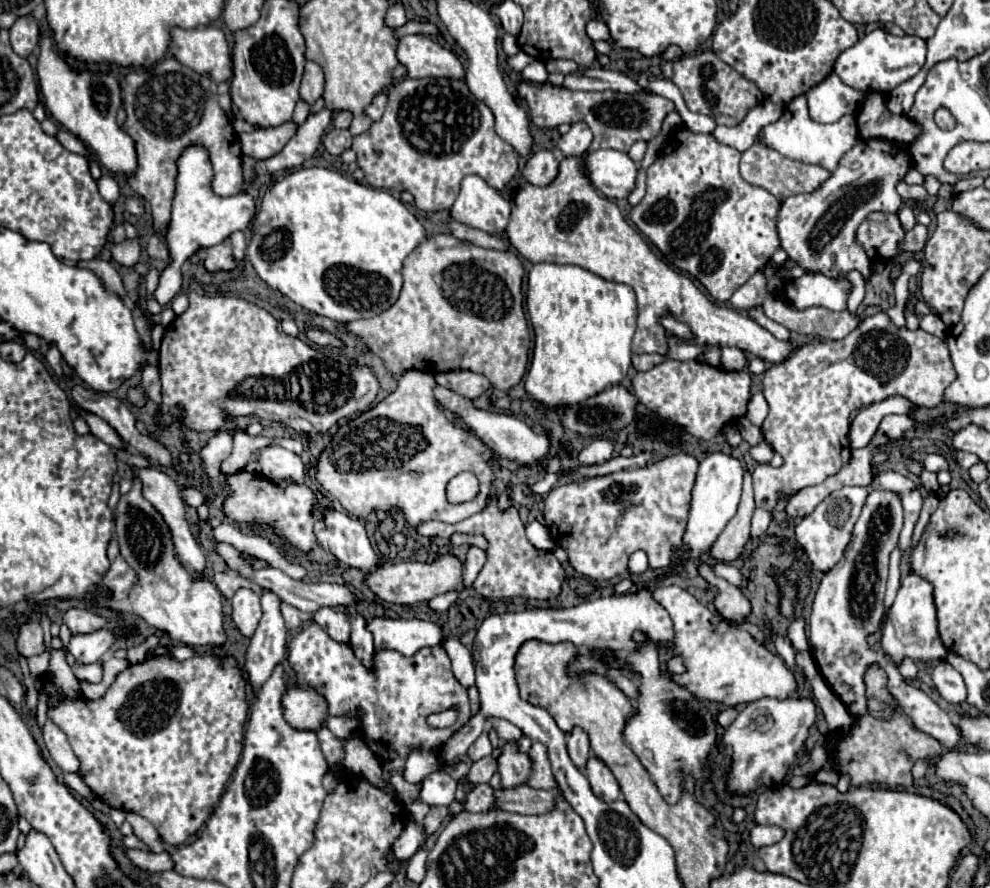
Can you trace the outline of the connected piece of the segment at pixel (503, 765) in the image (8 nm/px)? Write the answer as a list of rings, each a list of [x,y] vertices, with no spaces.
[[[504,742],[502,756],[498,758],[498,772],[504,788],[524,786],[528,782],[528,774],[532,774],[532,762],[526,754],[520,754],[514,748],[514,742]]]

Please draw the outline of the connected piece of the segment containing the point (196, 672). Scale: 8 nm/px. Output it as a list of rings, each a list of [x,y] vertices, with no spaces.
[[[170,654],[152,656],[120,672],[100,700],[60,696],[50,674],[42,674],[40,682],[48,702],[48,720],[68,736],[74,754],[82,762],[82,780],[102,802],[110,808],[144,816],[154,824],[160,840],[170,846],[184,844],[202,828],[216,808],[242,754],[248,700],[246,680],[234,658],[206,656],[182,662]]]

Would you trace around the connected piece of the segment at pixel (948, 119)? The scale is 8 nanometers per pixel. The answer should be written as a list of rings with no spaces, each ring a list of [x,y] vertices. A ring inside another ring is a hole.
[[[938,108],[938,110],[936,110],[936,114],[934,114],[934,122],[936,122],[936,126],[940,126],[942,130],[950,130],[950,128],[956,126],[954,116],[952,116],[946,108]]]

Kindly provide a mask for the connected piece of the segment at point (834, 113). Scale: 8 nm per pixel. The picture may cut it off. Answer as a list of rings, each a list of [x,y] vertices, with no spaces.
[[[828,74],[824,82],[816,84],[806,94],[808,102],[808,114],[814,122],[832,124],[838,122],[842,116],[852,114],[856,116],[860,112],[860,106],[864,106],[864,94],[852,86],[846,86],[838,74]]]

